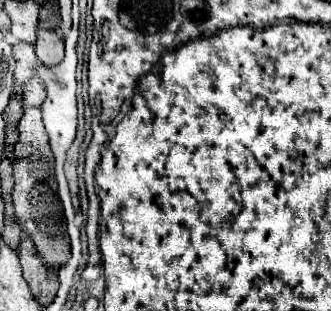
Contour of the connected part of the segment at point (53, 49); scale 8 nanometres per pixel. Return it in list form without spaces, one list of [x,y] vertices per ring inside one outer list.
[[[38,30],[38,40],[34,44],[36,56],[46,66],[56,66],[64,58],[64,40],[54,30]]]

